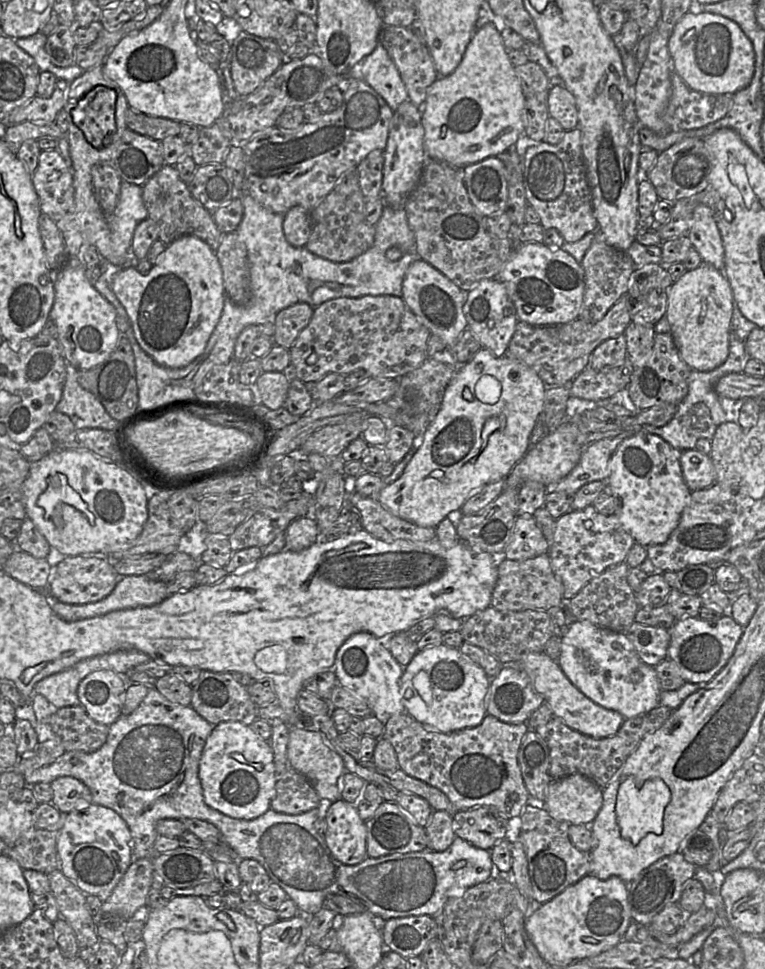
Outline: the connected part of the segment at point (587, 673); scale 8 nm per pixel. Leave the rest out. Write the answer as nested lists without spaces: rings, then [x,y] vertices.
[[[572,619],[568,631],[561,638],[558,664],[566,677],[587,697],[604,708],[619,712],[625,719],[648,712],[659,705],[662,689],[655,668],[642,661],[626,633],[601,628],[586,620]]]

